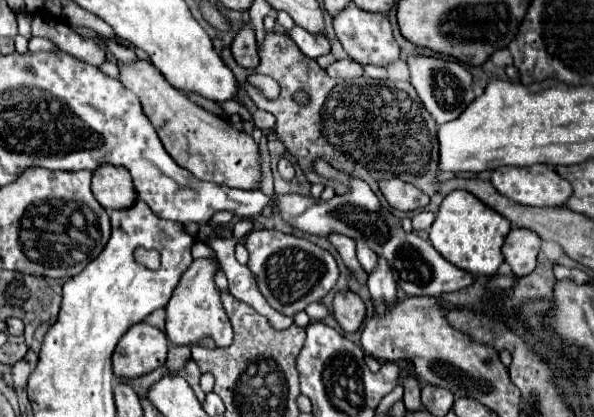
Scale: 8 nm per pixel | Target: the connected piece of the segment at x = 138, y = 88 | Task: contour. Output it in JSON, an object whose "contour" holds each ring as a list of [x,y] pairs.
{"contour":[[[137,58],[133,64],[123,64],[119,68],[119,82],[141,100],[141,106],[169,156],[195,178],[241,190],[257,190],[261,186],[263,168],[259,144],[249,134],[233,128],[227,120],[207,112],[167,84],[163,74],[159,74],[149,60]]]}

